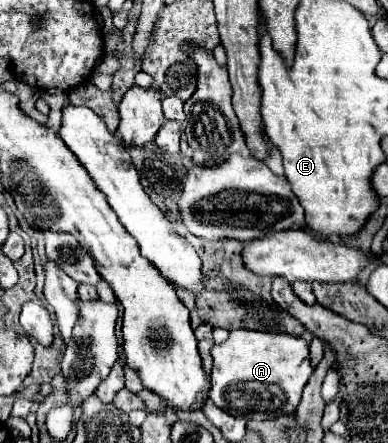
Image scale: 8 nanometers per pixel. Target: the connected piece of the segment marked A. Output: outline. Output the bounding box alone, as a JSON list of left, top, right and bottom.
[211,330,313,420]

